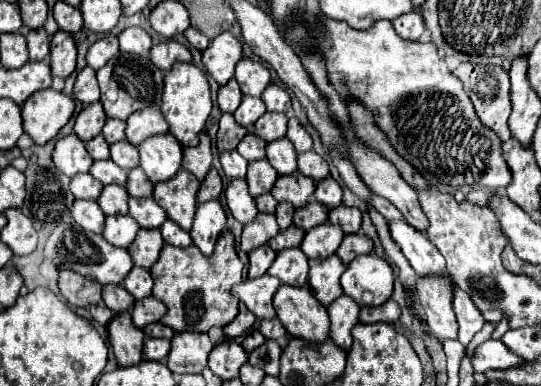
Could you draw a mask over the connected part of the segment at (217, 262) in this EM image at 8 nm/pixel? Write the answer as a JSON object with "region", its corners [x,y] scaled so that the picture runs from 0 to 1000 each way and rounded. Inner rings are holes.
{"region":[[[412,598],[405,609],[397,630],[397,650],[386,666],[372,661],[372,650],[360,635],[342,640],[342,645],[301,635],[290,681],[279,692],[279,718],[287,728],[283,769],[290,769],[294,780],[309,790],[309,811],[301,816],[298,837],[316,847],[320,858],[372,858],[372,863],[383,863],[390,847],[416,847],[438,821],[442,775],[427,764],[427,744],[434,733],[445,733],[445,707],[449,707],[449,681],[434,650],[434,614],[427,598]]]}

